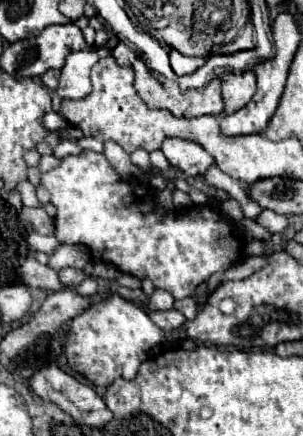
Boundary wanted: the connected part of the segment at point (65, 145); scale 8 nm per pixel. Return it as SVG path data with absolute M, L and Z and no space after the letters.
M70 139L60 141L60 145L54 149L54 155L56 155L58 159L68 157L68 155L78 155L78 153L82 153L82 149L78 147L78 143L74 143L74 141L70 141Z

